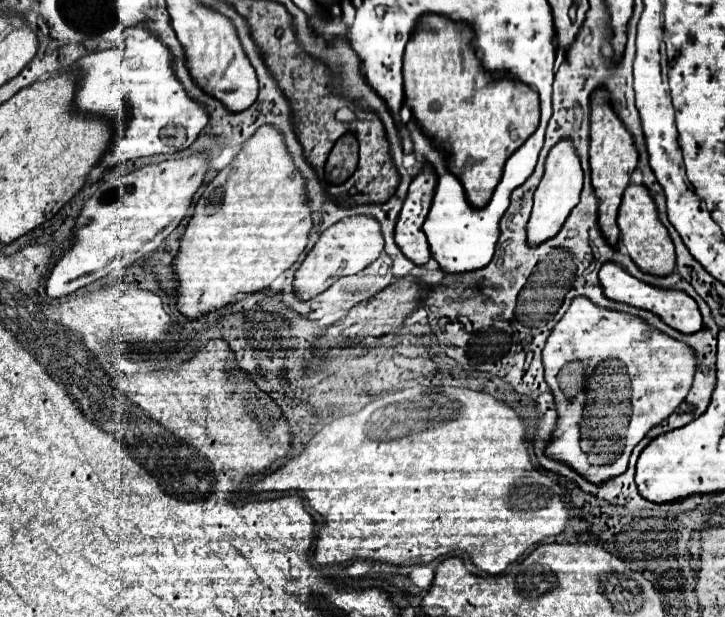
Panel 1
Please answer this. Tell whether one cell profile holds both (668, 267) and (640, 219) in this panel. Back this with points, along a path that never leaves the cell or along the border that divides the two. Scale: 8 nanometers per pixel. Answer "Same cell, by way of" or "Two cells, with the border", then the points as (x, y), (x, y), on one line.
Same cell, by way of (667, 246)

